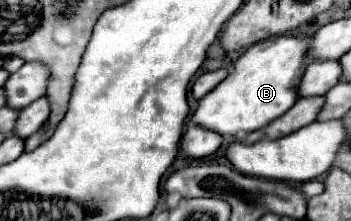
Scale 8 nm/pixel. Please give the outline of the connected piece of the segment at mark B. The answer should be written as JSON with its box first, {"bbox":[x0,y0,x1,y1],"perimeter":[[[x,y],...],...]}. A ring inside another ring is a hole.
{"bbox":[191,35,309,139],"perimeter":[[[279,35],[251,45],[235,61],[231,73],[199,101],[195,113],[191,115],[191,125],[215,131],[227,139],[237,137],[241,131],[251,133],[267,127],[297,99],[295,87],[307,67],[307,45],[309,37],[295,35]]]}

